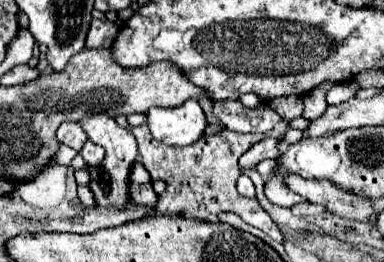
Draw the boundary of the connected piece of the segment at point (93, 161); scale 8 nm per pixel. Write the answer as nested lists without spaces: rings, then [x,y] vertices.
[[[87,141],[87,143],[83,145],[83,149],[81,149],[81,155],[85,157],[87,165],[93,167],[93,165],[99,165],[99,163],[105,159],[105,149],[103,149],[101,145],[93,143],[93,141]]]

